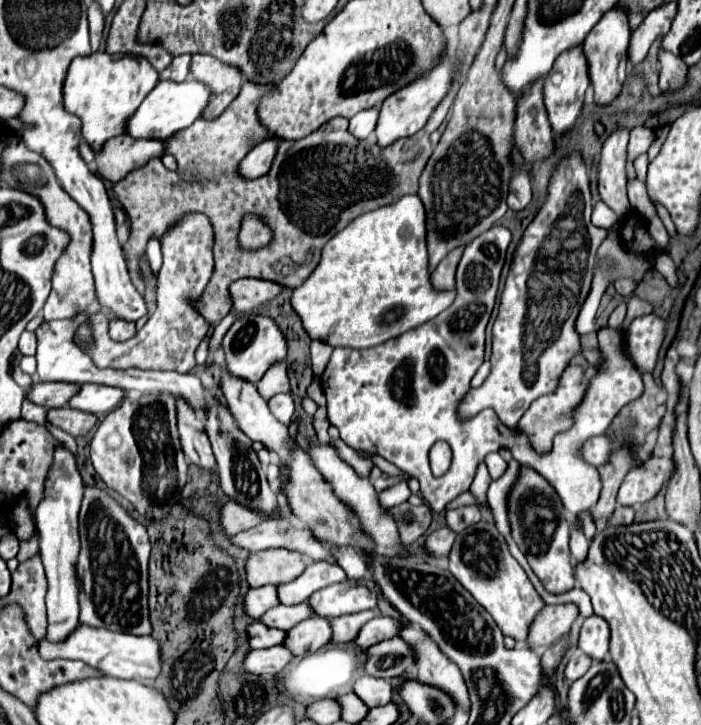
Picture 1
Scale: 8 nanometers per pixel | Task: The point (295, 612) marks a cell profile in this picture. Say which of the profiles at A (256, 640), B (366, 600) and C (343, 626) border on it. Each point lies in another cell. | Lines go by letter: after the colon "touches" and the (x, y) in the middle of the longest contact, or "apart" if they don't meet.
A: touches (271, 626)
B: touches (310, 607)
C: apart

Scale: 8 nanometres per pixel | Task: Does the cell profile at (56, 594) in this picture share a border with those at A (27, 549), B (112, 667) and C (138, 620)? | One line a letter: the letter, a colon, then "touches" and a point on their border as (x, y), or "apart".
A: touches (39, 541)
B: touches (64, 637)
C: touches (77, 556)

